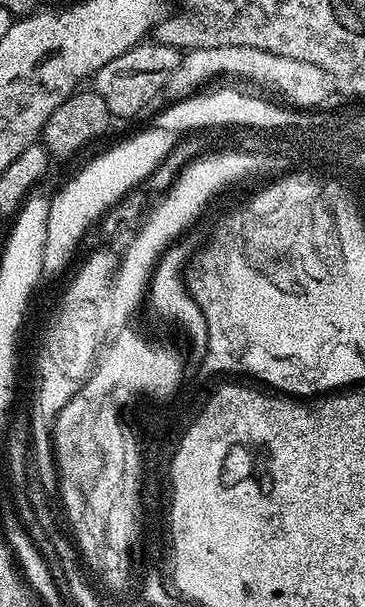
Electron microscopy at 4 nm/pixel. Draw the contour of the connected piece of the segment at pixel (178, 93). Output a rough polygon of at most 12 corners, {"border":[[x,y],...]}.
{"border":[[249,45],[193,49],[165,88],[168,100],[222,75],[264,87],[296,109],[333,95],[327,71]]}

